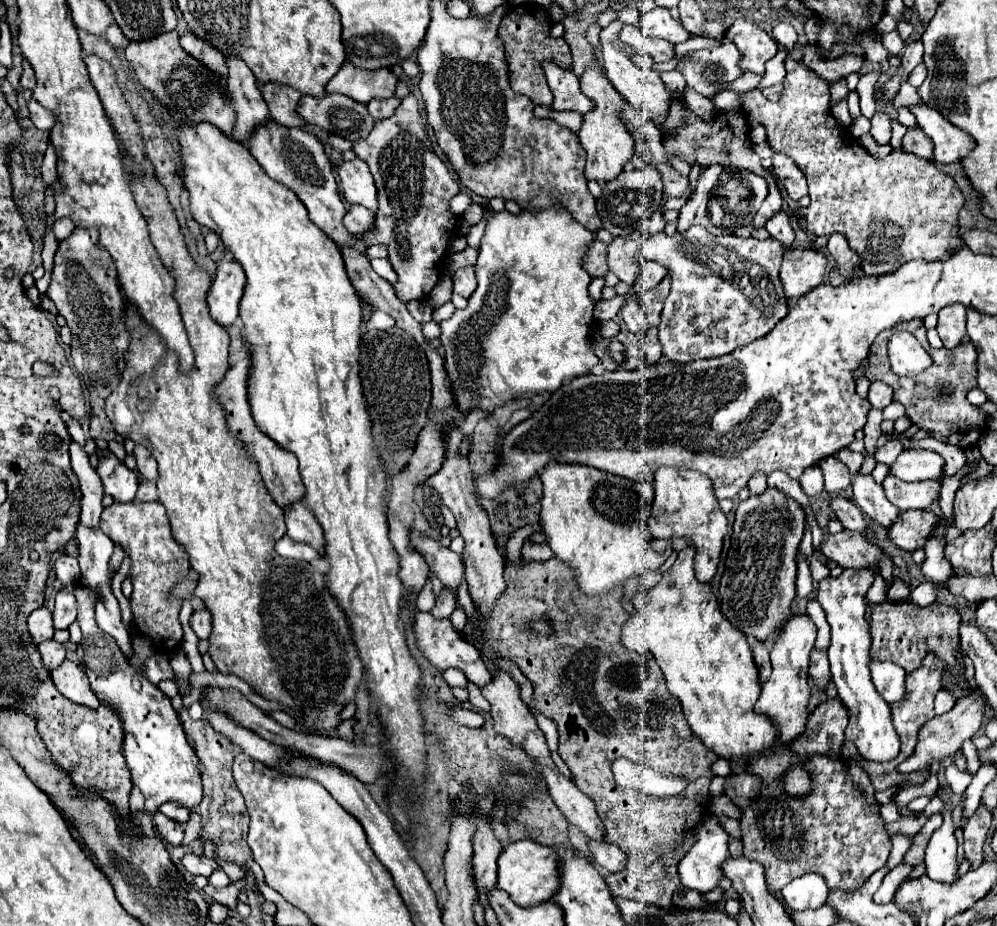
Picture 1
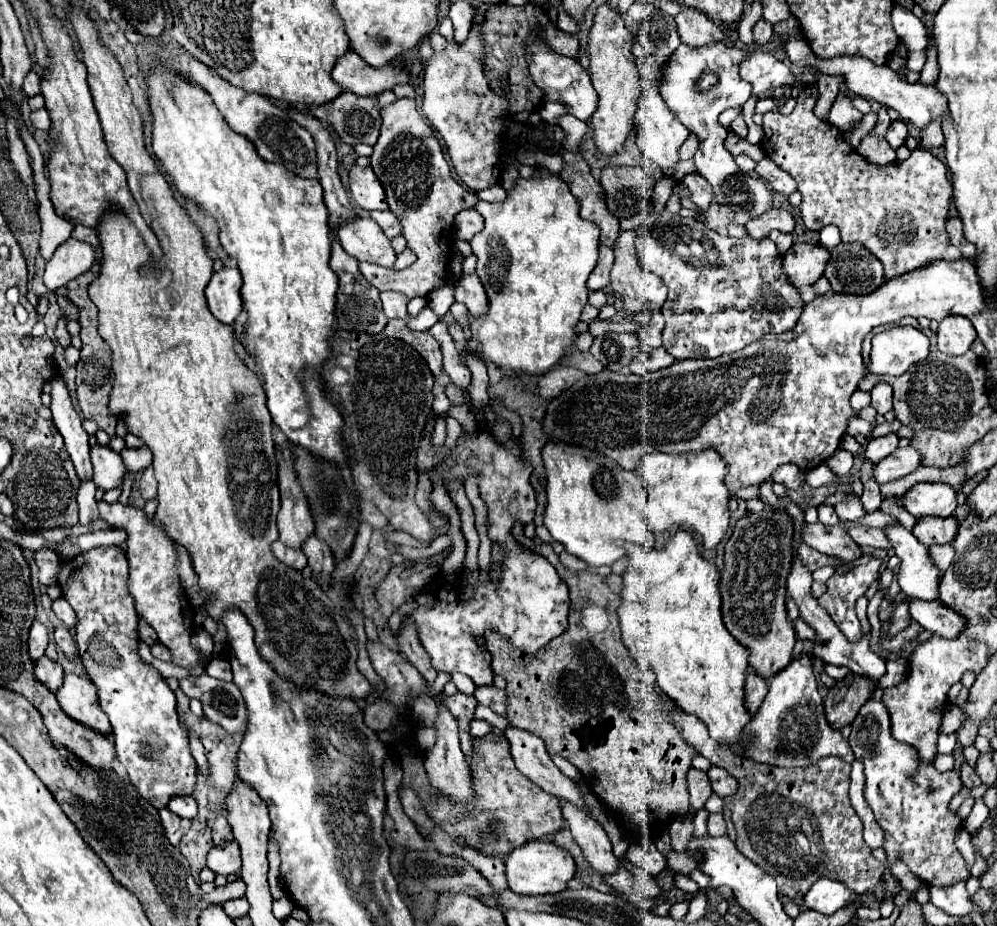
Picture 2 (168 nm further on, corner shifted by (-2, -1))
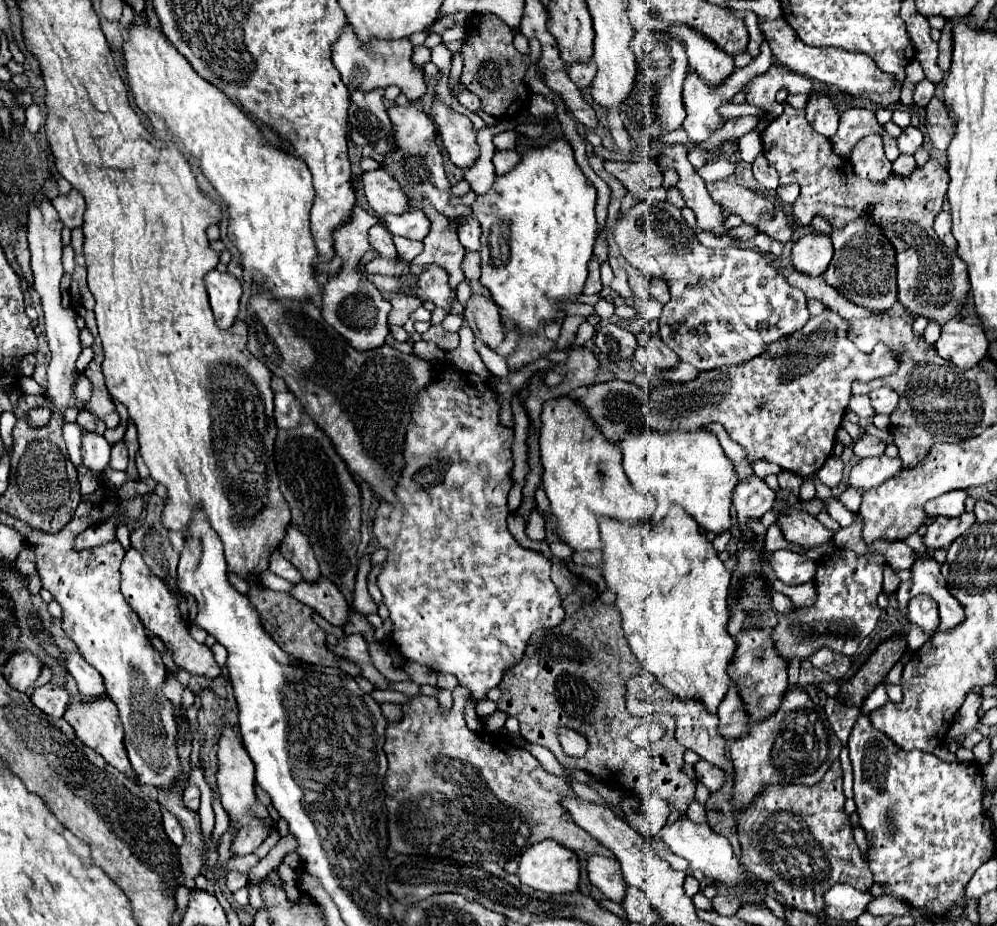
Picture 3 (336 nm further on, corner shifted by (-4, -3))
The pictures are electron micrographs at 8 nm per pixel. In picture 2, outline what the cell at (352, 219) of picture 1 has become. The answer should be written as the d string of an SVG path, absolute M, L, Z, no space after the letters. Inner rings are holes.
M374 211L370 213L370 217L380 225L380 229L386 233L388 239L400 235L400 225L398 225L398 219L390 213L390 211Z

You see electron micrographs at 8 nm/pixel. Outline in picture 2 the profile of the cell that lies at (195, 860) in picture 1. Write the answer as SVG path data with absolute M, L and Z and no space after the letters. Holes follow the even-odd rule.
M232 841L232 843L224 843L224 845L214 847L208 853L206 867L212 869L216 875L230 875L230 873L240 875L242 861L240 861L240 853L238 853L238 843Z

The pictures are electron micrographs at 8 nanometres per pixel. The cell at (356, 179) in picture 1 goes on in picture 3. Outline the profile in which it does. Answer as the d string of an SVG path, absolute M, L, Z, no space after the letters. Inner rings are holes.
M382 167L364 173L362 185L368 205L376 211L378 217L384 217L388 213L402 215L412 209L412 199L400 189L398 181Z

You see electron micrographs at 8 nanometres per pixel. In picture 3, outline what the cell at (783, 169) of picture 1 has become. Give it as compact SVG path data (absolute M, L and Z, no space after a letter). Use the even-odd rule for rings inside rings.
M758 155L756 161L752 163L752 171L754 171L754 179L764 187L764 189L770 189L770 191L776 191L778 187L778 175L776 175L776 169L772 169L768 165L768 161L764 159L764 155Z

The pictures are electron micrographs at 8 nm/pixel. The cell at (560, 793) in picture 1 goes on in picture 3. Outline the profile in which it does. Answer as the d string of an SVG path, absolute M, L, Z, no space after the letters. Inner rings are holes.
M592 855L588 859L588 875L590 875L590 883L594 887L598 887L606 899L610 899L614 903L624 901L626 881L622 877L622 871L620 871L620 865L616 863L616 859Z

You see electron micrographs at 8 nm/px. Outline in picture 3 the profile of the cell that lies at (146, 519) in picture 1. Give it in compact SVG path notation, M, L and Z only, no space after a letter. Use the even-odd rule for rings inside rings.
M130 547L126 551L120 573L122 573L122 595L124 595L124 599L128 599L130 607L140 615L144 627L152 635L158 635L162 641L170 643L170 647L174 651L174 663L178 667L186 669L192 675L202 675L202 677L208 677L208 679L218 677L220 667L214 661L212 651L206 645L200 645L190 637L188 625L180 619L178 603L176 603L176 599L172 599L172 593L168 591L168 585L162 579L158 579L156 575L152 575L152 571L148 571L146 563L142 561L142 555L136 549Z

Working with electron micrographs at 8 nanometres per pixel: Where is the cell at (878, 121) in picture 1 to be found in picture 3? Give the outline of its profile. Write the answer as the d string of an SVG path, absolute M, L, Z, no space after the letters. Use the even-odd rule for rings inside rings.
M906 127L904 131L902 131L902 135L898 137L898 147L900 147L900 151L902 153L906 153L906 155L914 155L920 147L922 147L922 141L924 141L924 135L922 135L922 131L918 129L918 127Z

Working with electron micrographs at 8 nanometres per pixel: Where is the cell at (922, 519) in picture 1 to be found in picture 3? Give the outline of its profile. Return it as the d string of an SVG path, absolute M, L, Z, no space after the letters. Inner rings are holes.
M964 513L960 517L936 517L928 525L928 533L924 537L924 545L934 549L946 549L954 539L958 539L966 529L974 525L974 513Z

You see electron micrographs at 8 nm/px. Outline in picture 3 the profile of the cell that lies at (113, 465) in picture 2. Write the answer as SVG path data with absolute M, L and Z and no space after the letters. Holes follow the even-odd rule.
M98 433L82 435L82 463L90 467L94 473L102 473L110 461L110 445Z

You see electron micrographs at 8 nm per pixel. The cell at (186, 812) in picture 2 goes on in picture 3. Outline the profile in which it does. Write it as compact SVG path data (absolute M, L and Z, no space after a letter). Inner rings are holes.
M188 785L186 791L184 791L184 805L192 811L198 811L198 805L200 805L200 789L194 787L194 785Z

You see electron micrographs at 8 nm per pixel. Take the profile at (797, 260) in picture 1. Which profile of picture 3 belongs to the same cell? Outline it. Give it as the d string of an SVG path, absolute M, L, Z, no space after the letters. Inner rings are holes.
M822 233L802 235L792 245L792 265L806 275L822 275L832 259L832 241Z

